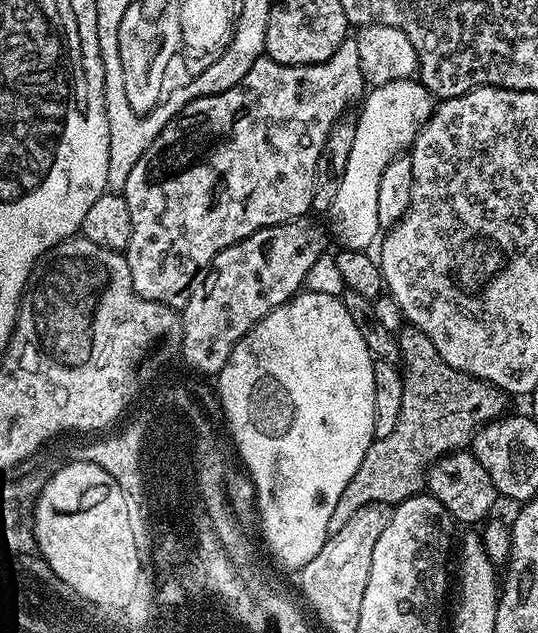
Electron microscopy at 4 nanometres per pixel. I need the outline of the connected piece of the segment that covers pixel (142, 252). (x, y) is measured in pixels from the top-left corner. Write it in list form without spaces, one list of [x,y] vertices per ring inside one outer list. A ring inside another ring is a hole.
[[[349,37],[338,45],[334,57],[330,57],[321,63],[295,67],[294,65],[282,65],[278,61],[267,57],[254,61],[250,65],[250,73],[238,81],[230,89],[226,89],[217,95],[203,95],[190,105],[186,105],[177,113],[158,137],[154,137],[152,144],[138,157],[138,165],[130,169],[130,177],[126,177],[126,185],[123,189],[126,205],[130,205],[130,241],[126,248],[126,258],[130,265],[130,282],[134,284],[134,293],[138,297],[146,297],[146,301],[158,301],[167,307],[183,309],[192,292],[192,284],[197,282],[198,276],[214,261],[222,249],[250,237],[267,227],[273,227],[279,223],[289,223],[292,219],[307,216],[312,211],[312,186],[314,185],[314,169],[318,165],[318,153],[322,153],[322,145],[326,145],[326,137],[332,126],[338,120],[345,118],[348,106],[359,104],[366,94],[366,84],[362,77],[362,65],[358,65],[358,45],[355,38]]]

